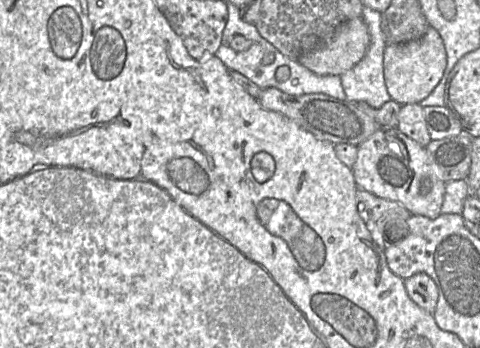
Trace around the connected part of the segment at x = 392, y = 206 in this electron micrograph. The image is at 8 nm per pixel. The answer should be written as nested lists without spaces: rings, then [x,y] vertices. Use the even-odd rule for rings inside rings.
[[[361,188],[356,191],[357,209],[363,219],[373,241],[380,249],[392,243],[391,234],[398,237],[403,236],[407,231],[406,220],[410,217],[410,212],[397,202],[387,200],[369,193]],[[394,223],[395,225],[392,225]],[[390,226],[390,231],[386,237],[386,231]]]

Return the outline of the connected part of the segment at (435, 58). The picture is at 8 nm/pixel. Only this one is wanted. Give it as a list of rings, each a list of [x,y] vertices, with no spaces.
[[[429,26],[419,39],[403,44],[387,44],[383,56],[383,72],[391,100],[417,104],[425,99],[440,82],[447,64],[447,55],[440,34]]]

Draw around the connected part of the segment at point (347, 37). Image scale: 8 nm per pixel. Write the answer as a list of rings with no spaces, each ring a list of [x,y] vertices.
[[[362,17],[341,24],[319,47],[302,54],[298,62],[317,75],[338,75],[351,69],[365,55],[370,44]]]

